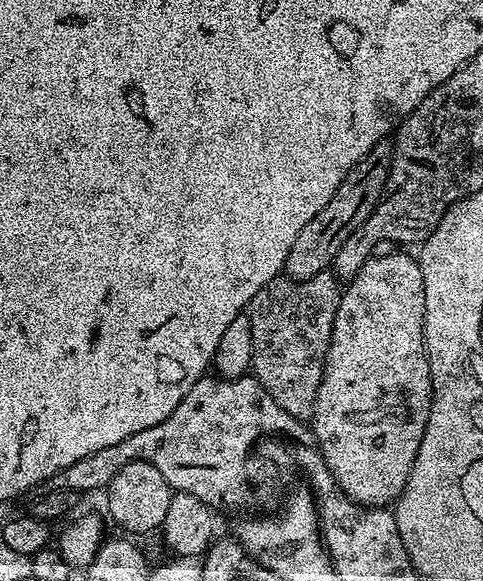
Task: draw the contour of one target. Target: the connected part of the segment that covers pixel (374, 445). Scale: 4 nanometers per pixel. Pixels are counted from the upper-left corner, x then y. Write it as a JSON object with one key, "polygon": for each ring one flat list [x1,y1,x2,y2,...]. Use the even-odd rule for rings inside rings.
{"polygon":[[403,251,380,255,379,257,370,256,360,267,358,274,350,278,348,284,341,290,338,310,332,323,332,339,324,363,324,375,320,383,320,391,316,391,312,432,314,443,322,452,321,464,327,465,330,469,340,492,345,497,353,499,357,505,386,507,397,502,398,498,402,496,404,487,410,478,412,467,416,463,416,455,420,451,420,439,424,439,424,431,428,427,430,400,432,399,432,379,430,378,430,364,426,354,426,336,424,335,425,314,424,279,422,278,419,258,417,256,409,257]]}

